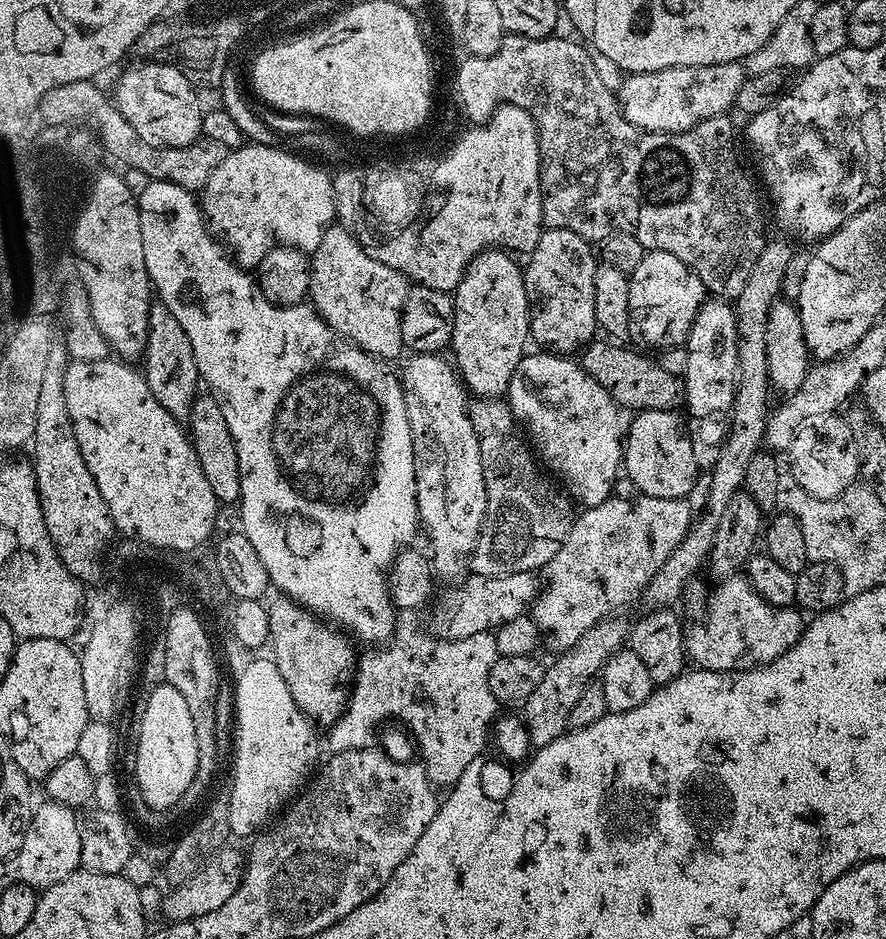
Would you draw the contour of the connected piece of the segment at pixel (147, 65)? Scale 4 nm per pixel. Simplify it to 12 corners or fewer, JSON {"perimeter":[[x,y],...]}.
{"perimeter":[[149,60],[126,69],[116,109],[150,146],[201,139],[190,76]]}

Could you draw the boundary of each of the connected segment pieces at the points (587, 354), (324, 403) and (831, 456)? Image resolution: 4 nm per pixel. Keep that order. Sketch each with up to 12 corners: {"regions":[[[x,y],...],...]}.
{"regions":[[[592,342],[586,374],[621,409],[673,410],[681,377],[655,359]],[[197,197],[151,291],[238,454],[273,589],[384,646],[418,536],[401,377],[271,304]],[[845,417],[807,418],[789,473],[812,497],[857,481],[860,456]]]}

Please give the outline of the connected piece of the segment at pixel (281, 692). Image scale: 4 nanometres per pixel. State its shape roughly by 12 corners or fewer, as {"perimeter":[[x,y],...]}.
{"perimeter":[[275,659],[236,680],[229,828],[259,833],[320,752]]}

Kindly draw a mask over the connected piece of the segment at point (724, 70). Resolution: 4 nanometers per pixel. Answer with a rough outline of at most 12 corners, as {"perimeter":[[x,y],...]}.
{"perimeter":[[743,63],[634,72],[620,109],[647,132],[723,116]]}

